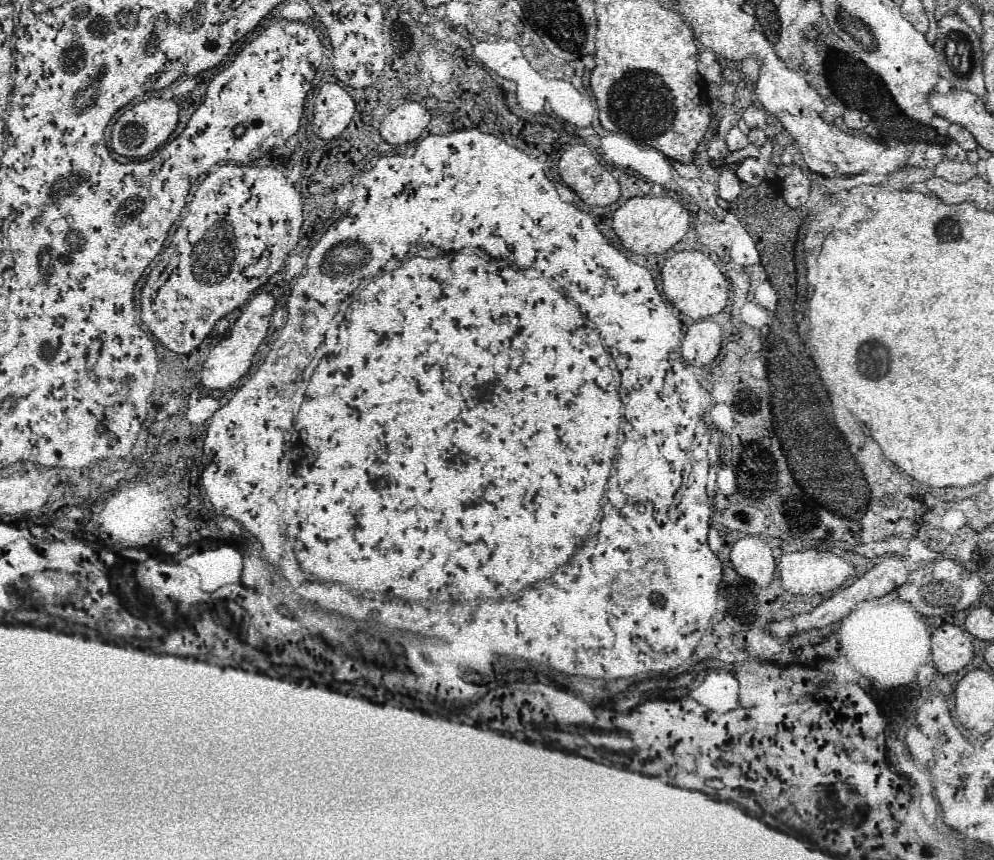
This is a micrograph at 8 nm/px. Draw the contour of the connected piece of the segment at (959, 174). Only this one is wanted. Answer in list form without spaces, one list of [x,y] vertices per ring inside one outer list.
[[[941,161],[935,167],[935,175],[951,183],[963,183],[963,181],[973,179],[977,175],[977,169],[969,161]]]

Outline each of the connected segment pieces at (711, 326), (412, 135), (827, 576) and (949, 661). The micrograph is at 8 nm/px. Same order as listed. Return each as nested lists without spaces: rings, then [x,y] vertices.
[[[697,319],[689,325],[681,355],[691,365],[707,365],[711,363],[721,349],[721,327],[713,319]]]
[[[407,101],[385,117],[385,121],[379,127],[379,135],[393,145],[413,143],[423,135],[429,121],[431,113],[425,107],[421,107],[415,101]]]
[[[791,551],[779,559],[779,575],[783,587],[793,595],[825,595],[839,589],[849,577],[849,563],[831,551]]]
[[[943,623],[933,631],[933,663],[949,675],[961,671],[973,659],[973,643],[963,627]]]

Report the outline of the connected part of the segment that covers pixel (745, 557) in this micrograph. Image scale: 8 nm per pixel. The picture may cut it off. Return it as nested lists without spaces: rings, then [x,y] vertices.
[[[747,535],[735,541],[731,549],[731,563],[739,575],[757,583],[759,587],[767,587],[775,577],[775,557],[765,539]]]

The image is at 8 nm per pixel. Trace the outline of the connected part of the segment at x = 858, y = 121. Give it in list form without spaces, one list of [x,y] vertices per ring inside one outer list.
[[[847,109],[845,115],[843,115],[843,119],[845,119],[845,123],[847,123],[851,129],[861,131],[861,129],[867,125],[869,115],[863,113],[863,111],[857,111],[857,109]]]

